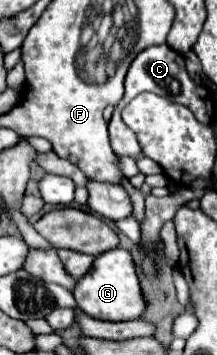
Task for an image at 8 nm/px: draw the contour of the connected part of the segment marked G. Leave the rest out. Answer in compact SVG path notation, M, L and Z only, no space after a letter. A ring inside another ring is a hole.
M115 247L95 257L95 267L91 267L89 275L77 281L73 297L83 313L103 321L131 321L139 319L139 315L145 311L131 253L121 247Z

